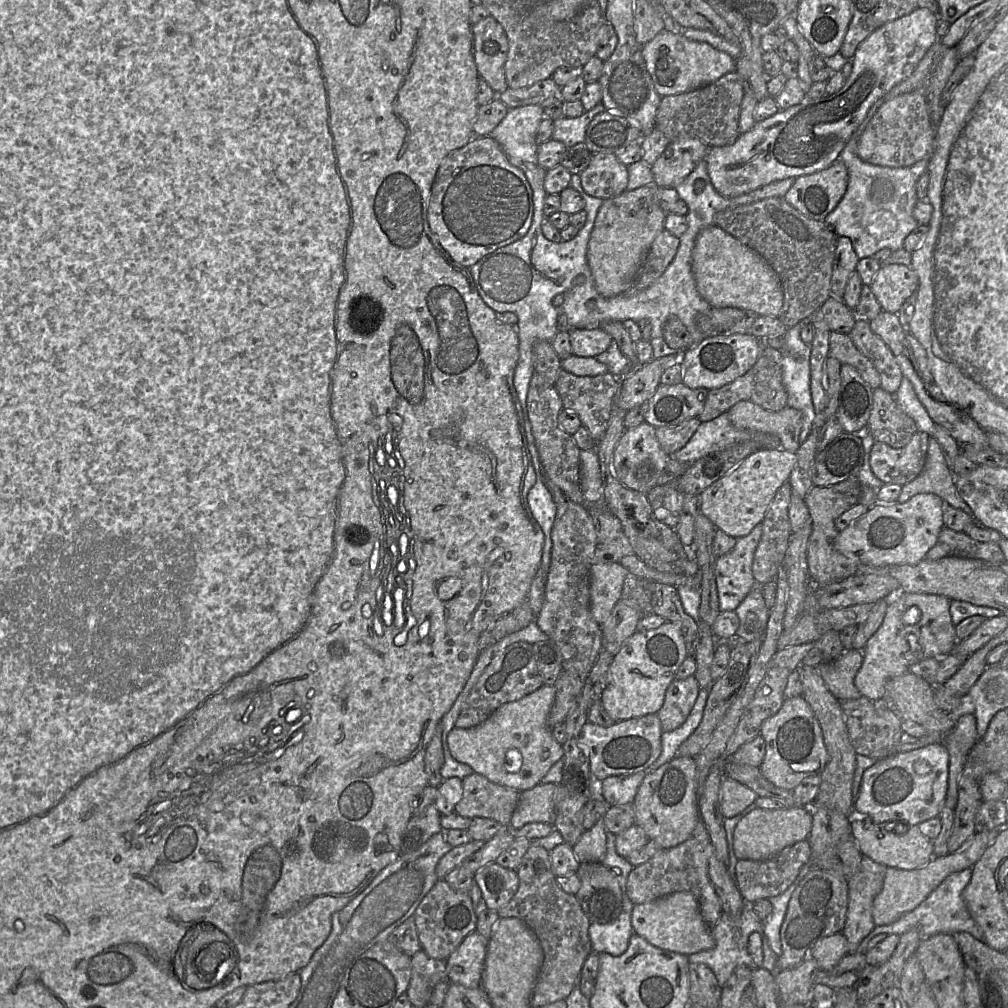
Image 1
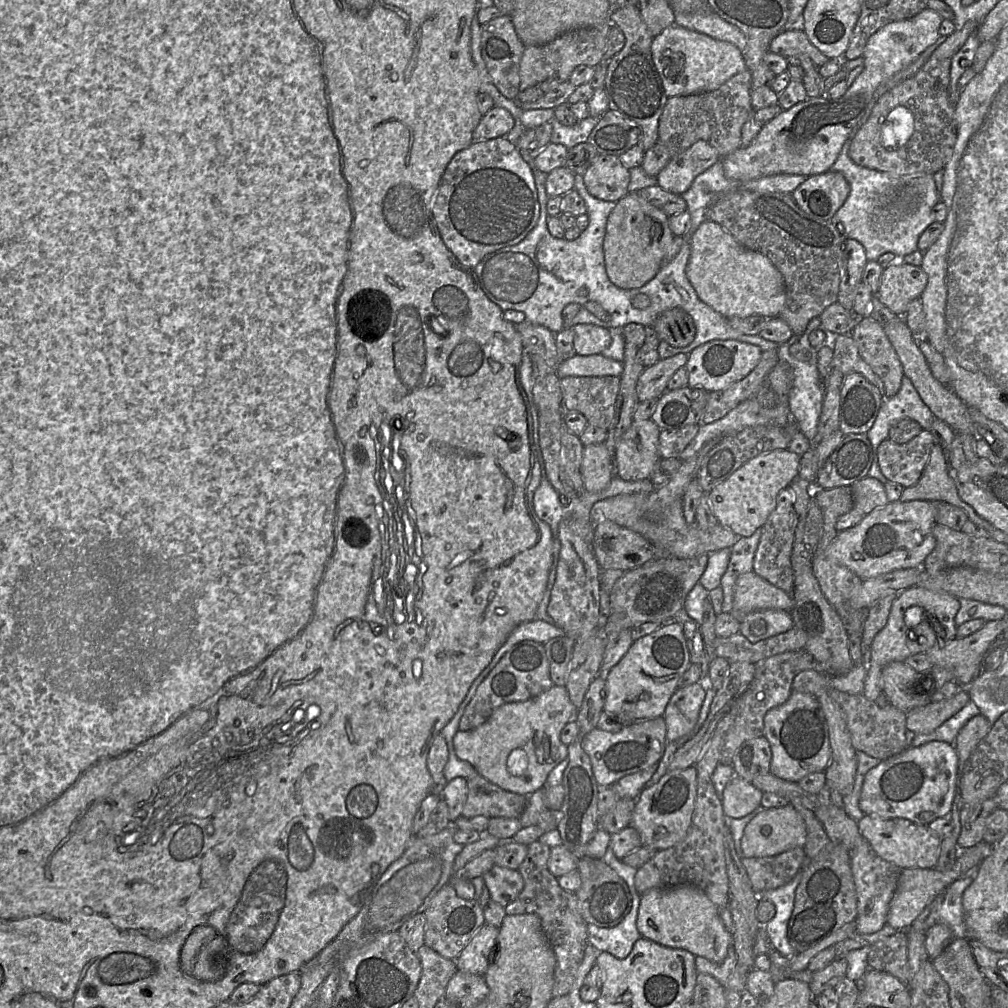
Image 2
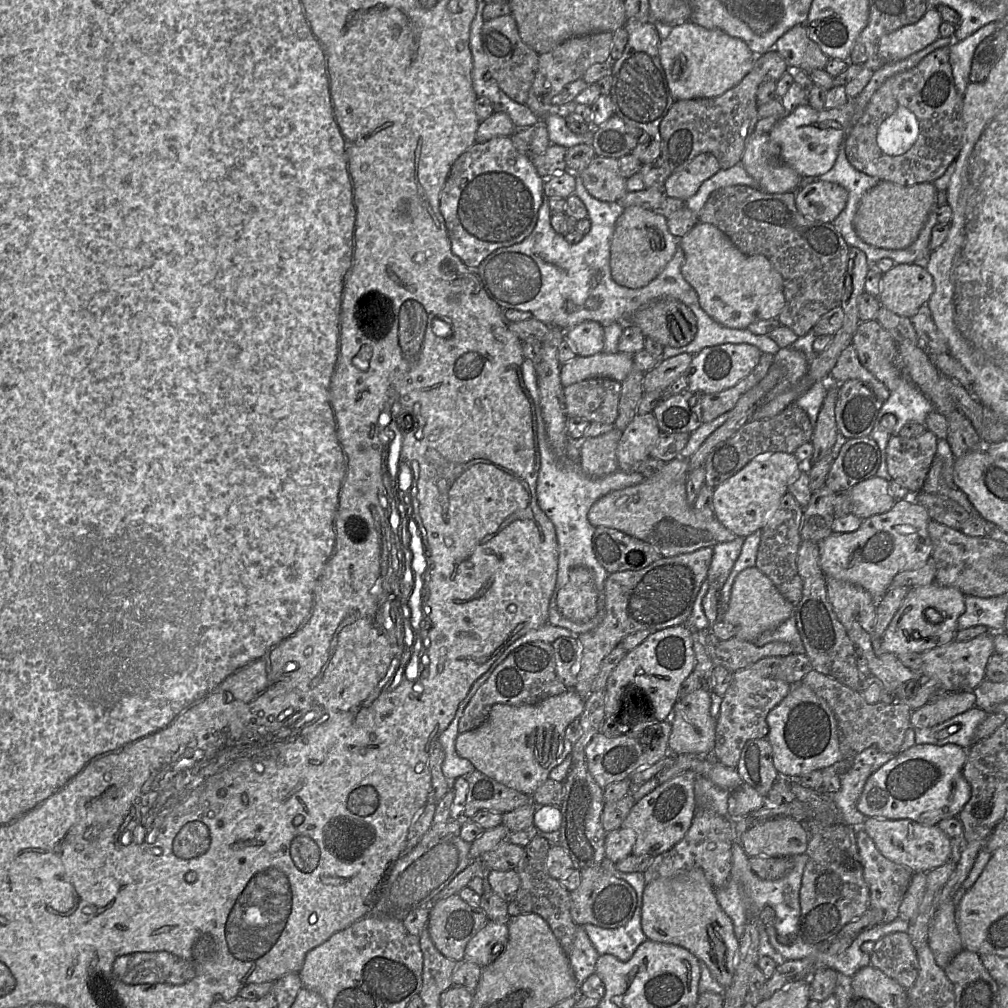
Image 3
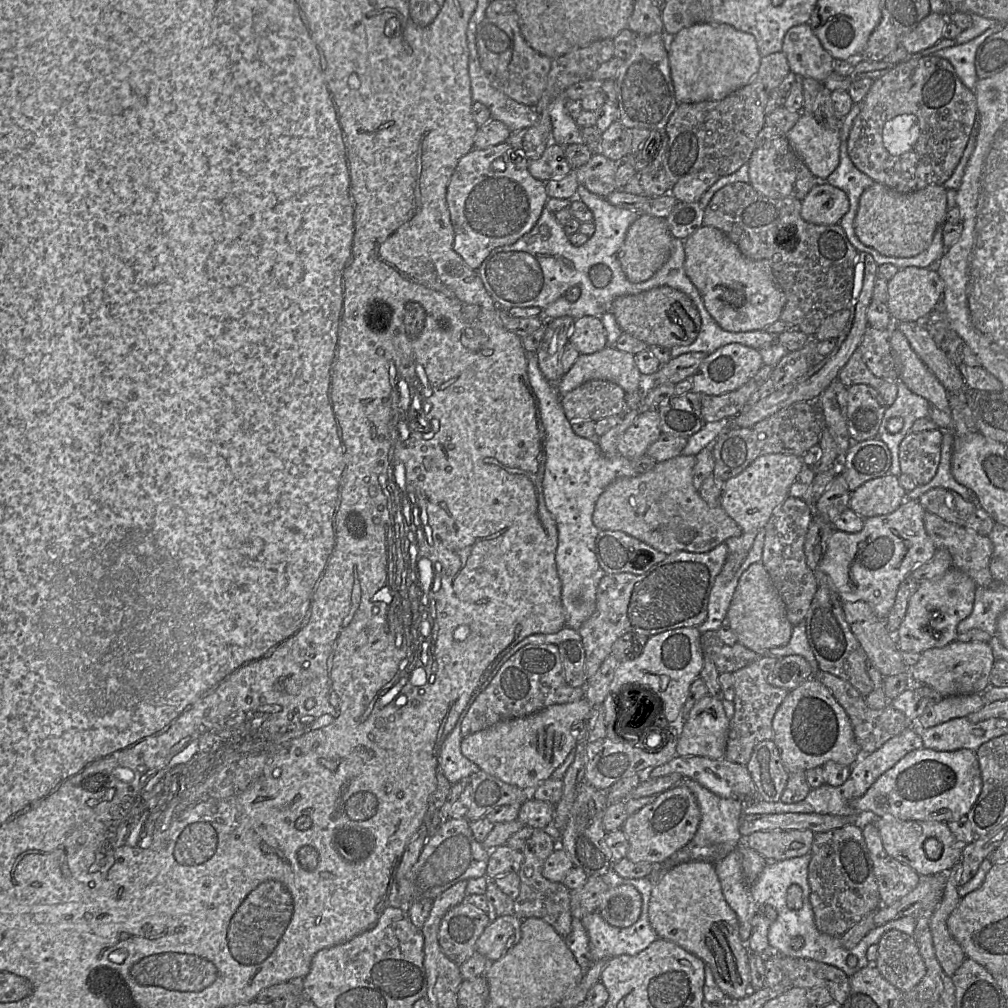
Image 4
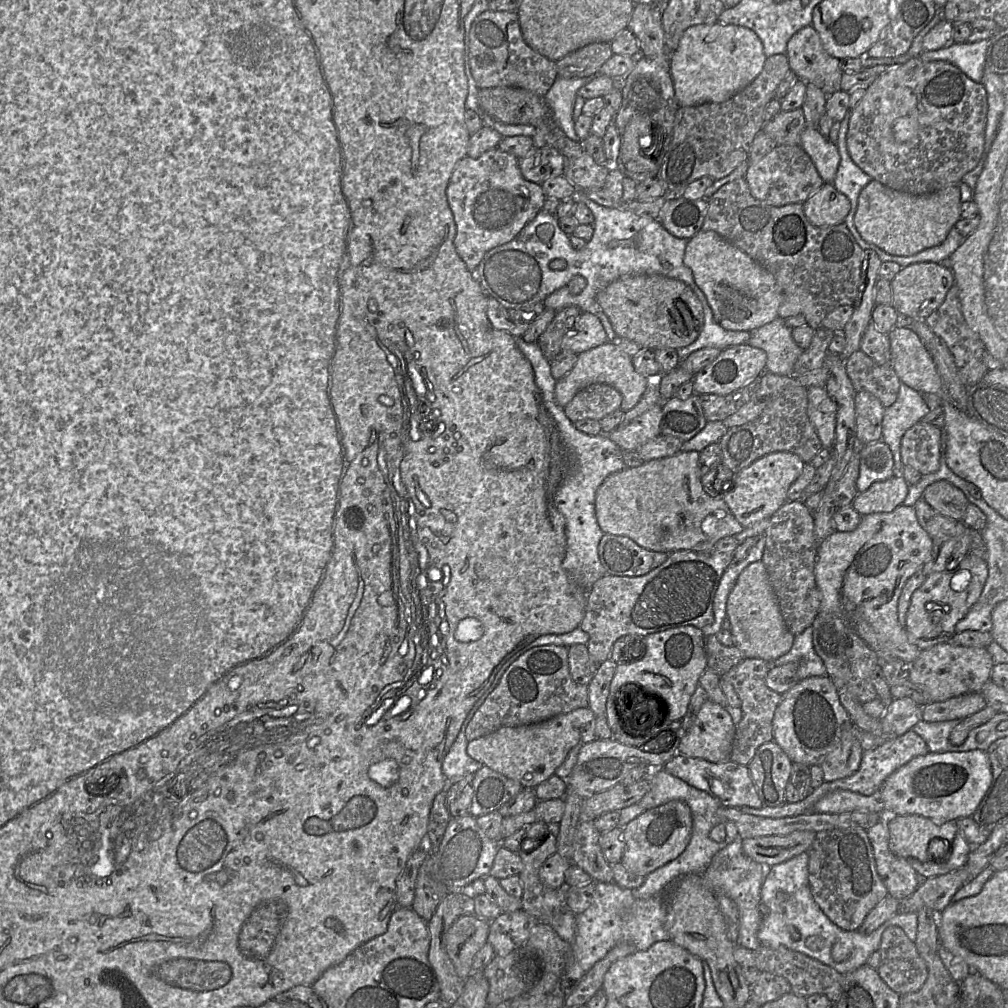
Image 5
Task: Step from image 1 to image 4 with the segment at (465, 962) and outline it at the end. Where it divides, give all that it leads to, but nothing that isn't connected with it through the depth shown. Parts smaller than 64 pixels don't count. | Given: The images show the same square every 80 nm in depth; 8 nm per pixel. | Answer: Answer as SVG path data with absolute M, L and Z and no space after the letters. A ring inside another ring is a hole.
M515 914L493 916L476 941L475 952L490 962L500 959L521 937L522 919Z

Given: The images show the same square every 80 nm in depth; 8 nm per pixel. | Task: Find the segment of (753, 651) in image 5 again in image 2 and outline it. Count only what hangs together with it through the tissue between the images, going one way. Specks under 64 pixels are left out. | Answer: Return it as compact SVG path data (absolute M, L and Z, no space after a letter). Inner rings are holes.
M750 571L737 578L729 613L739 620L755 611L775 609L791 612L793 607L792 596Z

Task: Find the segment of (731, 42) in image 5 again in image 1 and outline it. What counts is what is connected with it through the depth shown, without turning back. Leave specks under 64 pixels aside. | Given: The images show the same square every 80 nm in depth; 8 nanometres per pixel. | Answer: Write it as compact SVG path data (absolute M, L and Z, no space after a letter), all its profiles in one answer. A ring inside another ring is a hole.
M663 30L643 46L646 67L656 91L663 97L698 89L736 71L736 60L706 42L686 38L678 30Z

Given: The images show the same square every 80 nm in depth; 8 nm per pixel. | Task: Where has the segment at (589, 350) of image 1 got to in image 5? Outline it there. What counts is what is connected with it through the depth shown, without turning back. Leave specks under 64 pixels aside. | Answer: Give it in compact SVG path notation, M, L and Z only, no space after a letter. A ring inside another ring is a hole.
M581 312L572 330L563 338L562 350L580 354L608 341L606 331L595 313Z

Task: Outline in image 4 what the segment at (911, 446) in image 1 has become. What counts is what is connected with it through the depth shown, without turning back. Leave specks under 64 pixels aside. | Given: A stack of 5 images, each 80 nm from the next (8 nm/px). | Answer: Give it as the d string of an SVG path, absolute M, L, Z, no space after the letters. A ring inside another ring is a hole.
M941 429L906 435L899 446L901 473L910 476L918 486L929 483L940 462L942 437Z

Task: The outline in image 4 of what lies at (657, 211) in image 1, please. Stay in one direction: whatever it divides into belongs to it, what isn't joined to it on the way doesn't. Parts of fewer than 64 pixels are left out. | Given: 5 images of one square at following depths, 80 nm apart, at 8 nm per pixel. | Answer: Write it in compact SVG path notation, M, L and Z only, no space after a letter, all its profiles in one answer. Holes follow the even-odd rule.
M641 213L628 228L618 253L621 268L627 279L632 283L639 283L651 278L670 258L672 240L673 236L666 219Z

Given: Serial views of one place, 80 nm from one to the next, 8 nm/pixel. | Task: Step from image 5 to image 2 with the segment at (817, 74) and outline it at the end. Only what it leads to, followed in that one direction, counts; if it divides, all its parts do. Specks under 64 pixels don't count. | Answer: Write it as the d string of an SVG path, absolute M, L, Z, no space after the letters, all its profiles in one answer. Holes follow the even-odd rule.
M801 27L781 31L771 40L769 51L785 58L803 53L808 55L817 67L823 66L829 60L809 41Z

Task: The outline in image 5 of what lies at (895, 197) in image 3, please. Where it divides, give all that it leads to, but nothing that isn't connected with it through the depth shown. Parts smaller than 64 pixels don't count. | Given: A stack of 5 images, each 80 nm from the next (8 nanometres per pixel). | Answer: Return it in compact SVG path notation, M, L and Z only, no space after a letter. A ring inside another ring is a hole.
M877 180L864 187L858 198L855 226L861 237L893 256L913 256L941 244L961 219L959 186L950 186L925 195L893 190Z

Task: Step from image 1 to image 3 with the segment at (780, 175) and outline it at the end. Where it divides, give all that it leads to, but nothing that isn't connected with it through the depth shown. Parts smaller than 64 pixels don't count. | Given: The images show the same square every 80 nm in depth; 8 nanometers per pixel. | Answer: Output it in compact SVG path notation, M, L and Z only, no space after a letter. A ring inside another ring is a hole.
M928 8L914 24L903 26L885 36L878 45L878 57L884 63L907 58L933 43L939 36L943 19L935 8ZM855 99L832 109L815 110L808 103L796 107L786 117L778 120L769 137L781 148L784 161L802 177L818 177L835 164L842 139L854 114Z

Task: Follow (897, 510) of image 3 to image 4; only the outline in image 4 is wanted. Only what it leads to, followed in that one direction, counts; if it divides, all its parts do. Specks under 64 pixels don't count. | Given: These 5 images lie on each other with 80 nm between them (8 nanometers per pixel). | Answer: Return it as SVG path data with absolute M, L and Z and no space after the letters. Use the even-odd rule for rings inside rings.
M906 495L904 502L894 512L864 519L860 532L833 532L821 558L820 569L828 576L841 601L864 601L871 606L879 619L885 621L895 602L900 583L912 570L928 562L934 555L936 548L924 527L925 512L918 501L907 499Z

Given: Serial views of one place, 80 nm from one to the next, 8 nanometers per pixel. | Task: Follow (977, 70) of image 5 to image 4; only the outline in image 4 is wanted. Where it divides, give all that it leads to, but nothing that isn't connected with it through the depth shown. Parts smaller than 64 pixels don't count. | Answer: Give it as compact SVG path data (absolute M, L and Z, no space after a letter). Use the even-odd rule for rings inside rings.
M997 22L981 35L966 43L958 44L954 39L942 38L933 46L920 52L910 54L908 59L918 59L928 55L945 58L953 65L964 85L974 90L976 82L979 80L975 68L977 50L990 35L1002 30L1004 25L1005 22Z

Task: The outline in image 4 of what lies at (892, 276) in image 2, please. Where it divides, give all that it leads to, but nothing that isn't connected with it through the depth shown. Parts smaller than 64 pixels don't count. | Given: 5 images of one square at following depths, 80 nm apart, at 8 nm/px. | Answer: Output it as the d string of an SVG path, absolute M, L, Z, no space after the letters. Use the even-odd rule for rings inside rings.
M908 266L887 281L886 305L894 322L922 322L941 301L943 290L937 271Z

